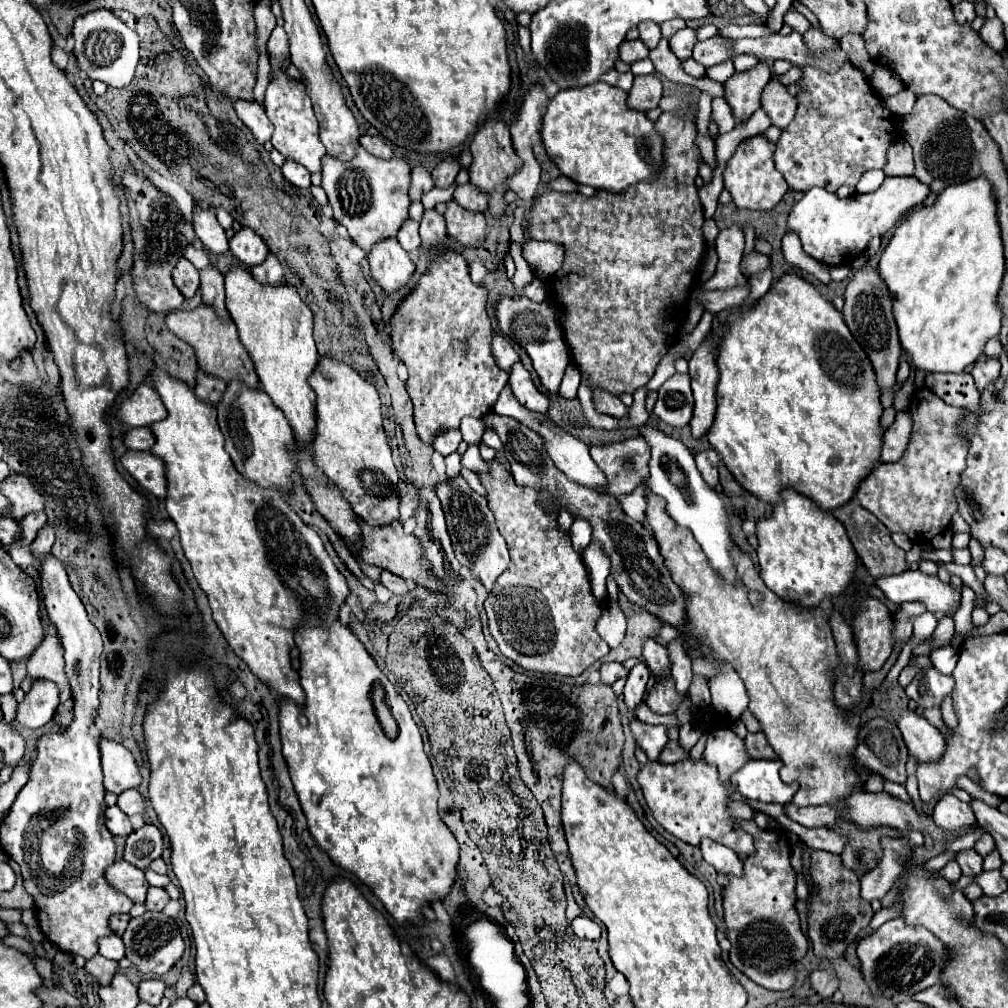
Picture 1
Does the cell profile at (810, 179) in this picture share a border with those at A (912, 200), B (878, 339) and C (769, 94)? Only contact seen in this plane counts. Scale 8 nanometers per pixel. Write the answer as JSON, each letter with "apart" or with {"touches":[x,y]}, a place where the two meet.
{"A":{"touches":[820,187]},"B":"apart","C":{"touches":[794,114]}}

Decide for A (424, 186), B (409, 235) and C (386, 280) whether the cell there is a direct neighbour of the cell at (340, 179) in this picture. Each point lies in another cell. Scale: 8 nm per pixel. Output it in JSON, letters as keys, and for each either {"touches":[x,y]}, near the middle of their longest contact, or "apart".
{"A":{"touches":[409,186]},"B":{"touches":[400,226]},"C":{"touches":[380,239]}}

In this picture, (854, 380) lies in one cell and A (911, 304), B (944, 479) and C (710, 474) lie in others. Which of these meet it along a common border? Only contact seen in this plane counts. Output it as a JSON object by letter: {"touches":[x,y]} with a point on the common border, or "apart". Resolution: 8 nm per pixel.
{"A":"apart","B":{"touches":[864,478]},"C":{"touches":[716,451]}}

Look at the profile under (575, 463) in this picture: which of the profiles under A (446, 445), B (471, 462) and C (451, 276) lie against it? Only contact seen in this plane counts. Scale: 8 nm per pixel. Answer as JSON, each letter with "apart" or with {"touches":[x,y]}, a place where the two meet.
{"A":"apart","B":"apart","C":{"touches":[498,396]}}

